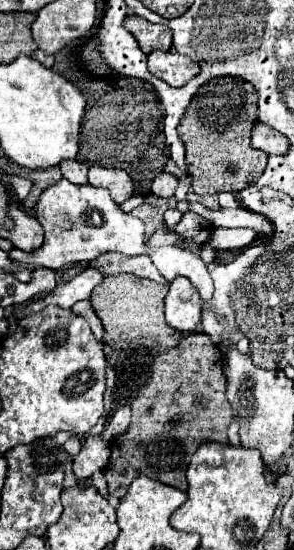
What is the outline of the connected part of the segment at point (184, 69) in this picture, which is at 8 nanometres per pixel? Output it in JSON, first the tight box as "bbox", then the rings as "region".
{"bbox":[147,51,199,87],"region":[[[153,51],[147,57],[149,73],[163,79],[165,83],[173,87],[185,85],[191,77],[199,73],[199,65],[191,61],[187,55],[181,55],[177,51]]]}

